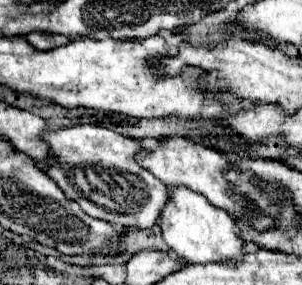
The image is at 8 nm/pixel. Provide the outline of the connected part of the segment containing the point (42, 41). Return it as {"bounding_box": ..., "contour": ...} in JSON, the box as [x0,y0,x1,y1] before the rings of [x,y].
{"bounding_box":[26,31,68,51],"contour":[[[32,31],[30,35],[26,35],[26,39],[30,45],[34,45],[36,49],[42,49],[42,51],[48,51],[48,49],[68,43],[68,37],[58,35],[58,33],[44,33],[44,31]]]}

